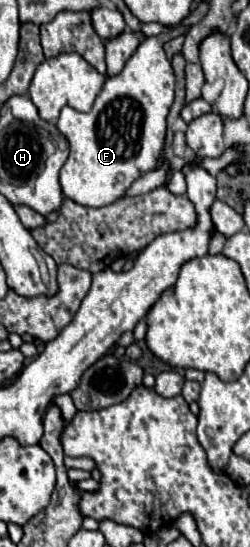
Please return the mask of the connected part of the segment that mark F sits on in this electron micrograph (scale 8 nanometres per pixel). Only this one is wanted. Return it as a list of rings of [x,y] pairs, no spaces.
[[[183,24],[165,34],[145,38],[125,68],[105,80],[89,112],[77,112],[69,106],[61,110],[57,128],[71,148],[61,168],[61,188],[67,198],[89,208],[109,206],[119,200],[137,178],[157,166],[175,90],[173,68],[163,52],[163,44],[187,30],[189,26]]]

